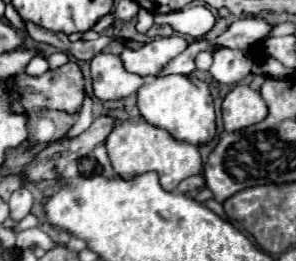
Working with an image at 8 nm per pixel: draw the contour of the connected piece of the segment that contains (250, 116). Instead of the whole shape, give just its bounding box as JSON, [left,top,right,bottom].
[223,86,267,132]

